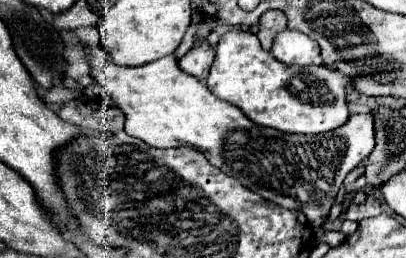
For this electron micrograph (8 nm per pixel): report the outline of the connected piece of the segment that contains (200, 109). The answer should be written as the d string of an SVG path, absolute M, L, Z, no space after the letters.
M82 45L88 61L90 61L90 75L96 83L100 83L112 97L112 101L122 109L126 115L126 133L142 139L150 147L180 147L190 145L200 149L206 159L216 165L220 171L232 175L238 179L244 187L250 191L256 191L264 199L286 207L286 209L298 209L306 215L312 227L318 227L324 223L328 211L332 209L332 199L338 195L338 189L342 187L344 177L358 167L358 163L368 157L374 149L374 115L350 115L350 119L344 123L344 127L338 127L336 131L330 131L326 135L290 135L276 129L260 127L252 123L238 107L216 99L204 83L200 83L196 77L184 73L178 69L178 61L174 55L156 59L152 63L140 65L140 67L120 67L108 59L108 53L100 45L88 47Z

